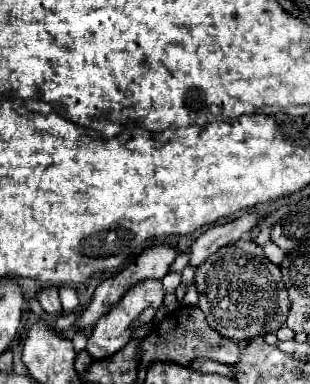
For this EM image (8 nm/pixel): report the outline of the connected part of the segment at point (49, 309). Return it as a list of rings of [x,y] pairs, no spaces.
[[[44,288],[38,294],[38,302],[46,310],[46,314],[60,314],[62,312],[60,298],[58,298],[58,288]]]

